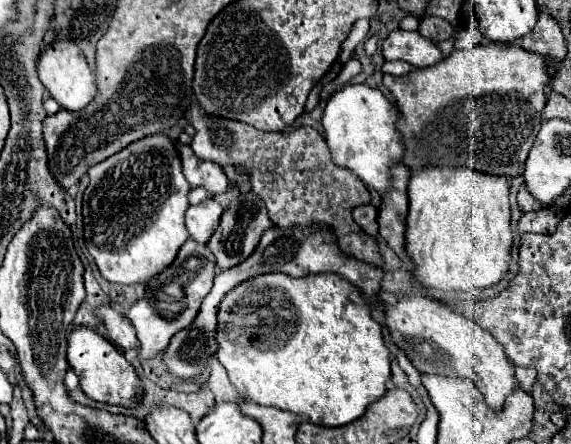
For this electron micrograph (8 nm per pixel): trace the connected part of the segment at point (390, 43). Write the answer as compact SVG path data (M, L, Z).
M395 30L381 46L385 60L403 60L415 68L427 68L443 60L439 46L423 38L419 32Z

